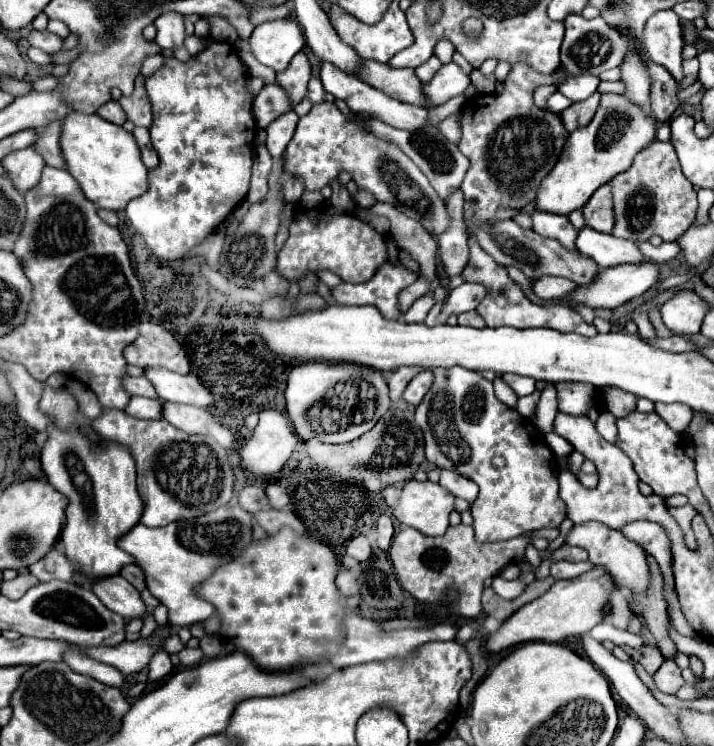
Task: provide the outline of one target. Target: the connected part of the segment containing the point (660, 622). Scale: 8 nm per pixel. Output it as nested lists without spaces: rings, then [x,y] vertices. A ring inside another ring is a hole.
[[[647,554],[647,560],[651,564],[651,586],[645,594],[635,596],[635,594],[629,594],[635,604],[637,604],[637,610],[643,614],[645,622],[647,622],[647,628],[651,630],[651,634],[655,636],[657,640],[657,646],[661,650],[661,654],[665,658],[673,658],[675,656],[675,644],[671,642],[669,634],[667,634],[667,602],[663,598],[663,576],[659,572],[659,566],[655,562],[655,558],[651,558]]]

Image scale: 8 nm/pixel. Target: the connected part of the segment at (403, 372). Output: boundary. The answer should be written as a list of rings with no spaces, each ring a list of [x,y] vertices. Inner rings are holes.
[[[397,368],[391,376],[389,376],[389,396],[391,396],[391,402],[397,402],[405,390],[405,386],[409,384],[409,380],[421,372],[421,368]]]

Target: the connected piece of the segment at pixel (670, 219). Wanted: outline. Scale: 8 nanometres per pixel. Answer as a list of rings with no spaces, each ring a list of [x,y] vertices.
[[[651,142],[637,154],[629,170],[617,174],[611,180],[611,186],[615,202],[613,234],[619,238],[633,238],[643,242],[657,234],[675,242],[677,236],[683,236],[683,232],[693,224],[697,192],[693,190],[693,184],[683,176],[671,142]]]

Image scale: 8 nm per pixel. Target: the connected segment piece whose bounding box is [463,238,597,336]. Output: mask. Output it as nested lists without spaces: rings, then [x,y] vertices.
[[[471,238],[469,240],[469,248],[471,248],[471,256],[469,256],[469,264],[463,270],[465,272],[465,280],[467,282],[479,282],[485,284],[489,288],[489,294],[485,296],[485,300],[477,306],[477,312],[483,316],[483,320],[487,322],[487,326],[513,326],[513,328],[553,328],[559,332],[577,332],[583,336],[595,336],[597,328],[593,324],[587,324],[581,314],[573,308],[567,306],[537,306],[533,302],[529,302],[521,288],[507,276],[507,272],[497,266],[497,262],[493,258],[489,258],[489,254],[485,254],[479,244]]]

